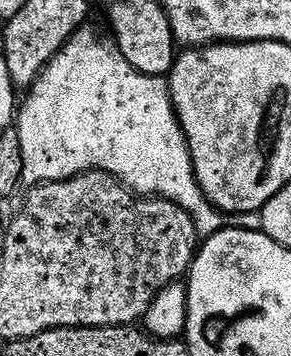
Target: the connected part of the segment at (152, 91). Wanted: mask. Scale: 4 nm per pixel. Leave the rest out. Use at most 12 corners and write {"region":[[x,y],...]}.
{"region":[[88,29],[17,111],[27,185],[108,171],[216,226],[169,87]]}

